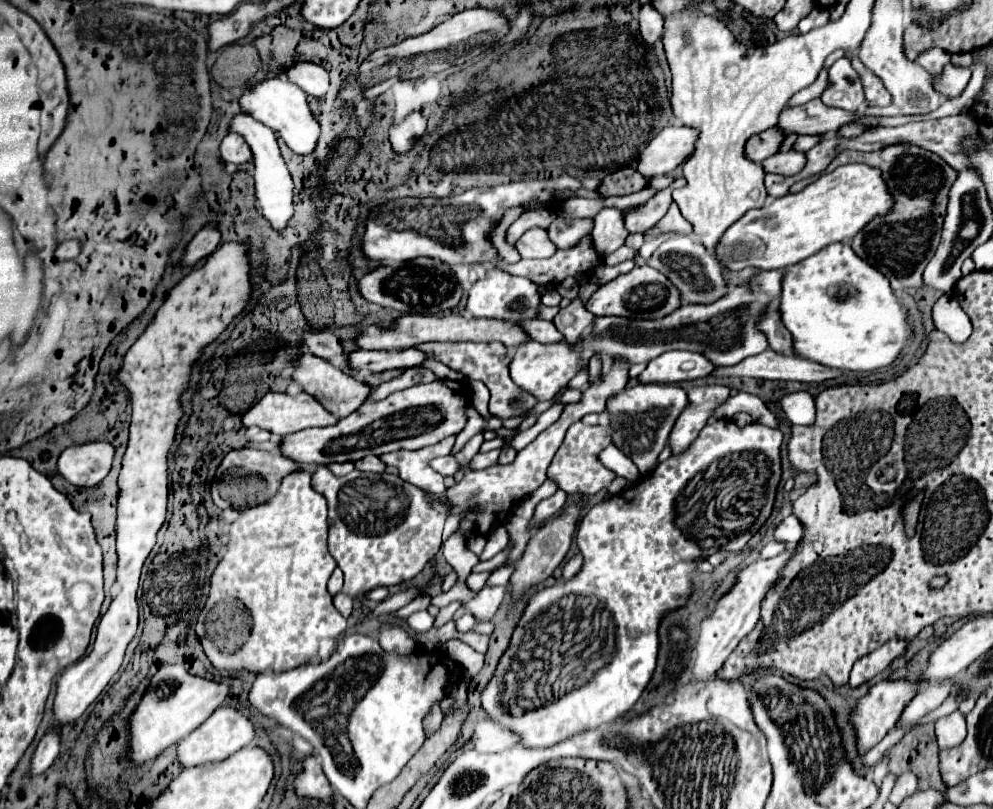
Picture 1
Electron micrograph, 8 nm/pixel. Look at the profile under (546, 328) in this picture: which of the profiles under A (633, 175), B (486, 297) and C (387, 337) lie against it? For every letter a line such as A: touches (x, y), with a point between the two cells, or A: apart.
A: apart
B: touches (528, 319)
C: touches (524, 330)

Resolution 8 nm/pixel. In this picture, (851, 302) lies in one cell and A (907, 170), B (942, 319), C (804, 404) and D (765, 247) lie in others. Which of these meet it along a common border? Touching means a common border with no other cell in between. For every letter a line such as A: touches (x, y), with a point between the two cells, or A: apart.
A: touches (874, 268)
B: apart
C: apart
D: touches (816, 253)

